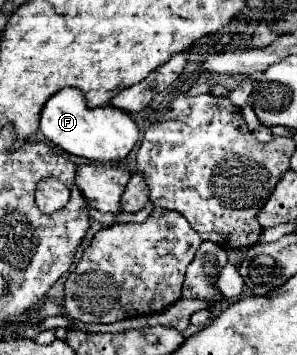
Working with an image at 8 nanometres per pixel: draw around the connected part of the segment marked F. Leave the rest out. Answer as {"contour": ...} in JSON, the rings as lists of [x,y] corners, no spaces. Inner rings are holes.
{"contour":[[[63,88],[55,96],[51,96],[51,100],[47,100],[41,112],[39,130],[55,146],[91,162],[119,162],[127,158],[127,154],[139,140],[139,128],[129,114],[109,104],[101,108],[87,108],[83,92],[79,88]]]}

